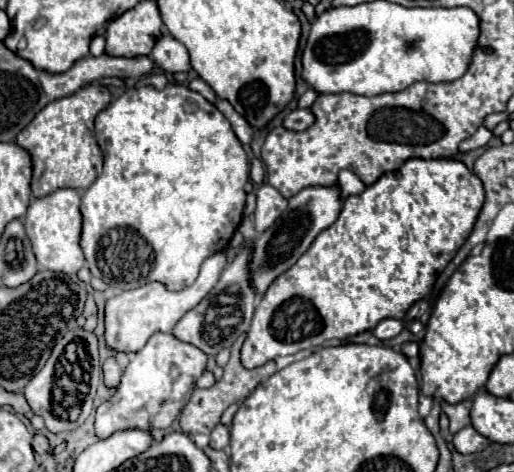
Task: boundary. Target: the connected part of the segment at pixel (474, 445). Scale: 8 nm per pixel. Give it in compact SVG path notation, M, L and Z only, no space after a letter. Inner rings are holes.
M467 426L453 436L453 446L461 454L473 454L473 452L485 450L489 446L489 440L479 432L475 432L473 426Z

